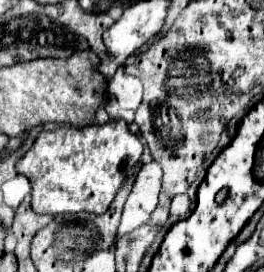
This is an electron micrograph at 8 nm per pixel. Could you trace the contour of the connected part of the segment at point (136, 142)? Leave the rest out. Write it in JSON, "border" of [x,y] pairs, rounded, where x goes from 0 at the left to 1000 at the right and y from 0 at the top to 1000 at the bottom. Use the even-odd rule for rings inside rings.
{"border":[[[417,438],[394,460],[326,460],[326,467],[273,467],[235,460],[189,482],[159,482],[144,511],[129,518],[121,548],[68,592],[61,629],[98,643],[121,673],[121,768],[136,783],[303,783],[333,776],[356,790],[386,790],[417,768],[417,746],[432,739],[447,695],[477,665],[485,643],[500,643],[515,599],[538,570],[538,526],[523,496],[508,496],[485,474],[485,452],[470,438]]]}

